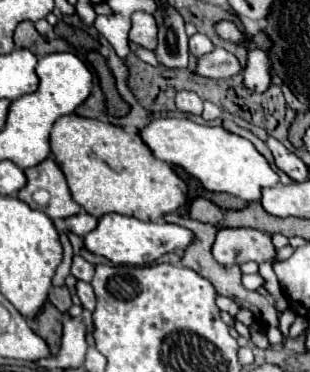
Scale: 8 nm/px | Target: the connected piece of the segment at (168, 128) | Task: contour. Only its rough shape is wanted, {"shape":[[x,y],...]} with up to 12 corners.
{"shape":[[189,118],[139,134],[159,160],[247,202],[279,176],[247,138]]}

